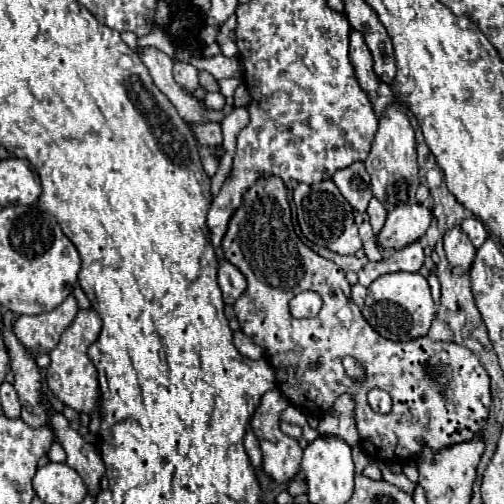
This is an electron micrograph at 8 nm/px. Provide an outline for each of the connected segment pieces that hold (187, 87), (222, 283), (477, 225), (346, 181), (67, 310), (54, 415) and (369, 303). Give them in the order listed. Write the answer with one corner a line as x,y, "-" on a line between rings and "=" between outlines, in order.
175,62
173,66
173,76
175,76
175,82
185,90
185,92
195,92
195,88
199,86
199,76
197,76
197,68
193,68
191,64
187,62
=
219,260
219,268
217,268
217,284
223,292
223,300
225,304
233,304
247,288
247,280
245,276
227,260
=
477,218
463,220
463,222
461,222
461,230
469,236
469,240
473,242
475,248
479,248
479,246
487,240
487,230
485,230
485,226
483,226
=
353,162
351,166
337,170
333,174
333,182
337,184
343,198
357,212
367,210
367,202
371,200
371,182
369,182
369,174
367,174
363,162
=
69,294
67,300
51,312
43,312
37,316
17,316
15,336
19,336
19,340
23,340
23,344
27,344
31,352
35,352
35,356
39,352
51,352
61,334
73,324
77,312
77,300
73,294
=
51,410
49,416
49,424
57,436
57,442
65,448
67,452
67,464
71,468
75,468
79,472
79,476
83,478
89,494
97,496
101,492
99,482
105,474
105,464
101,460
101,454
95,450
93,444
85,442
79,432
75,432
67,418
55,410
=
395,272
395,274
383,274
369,286
369,296
365,300
363,316
365,320
385,338
389,340
413,340
419,336
425,336
433,318
435,318
435,302
431,298
431,290
427,280
415,272

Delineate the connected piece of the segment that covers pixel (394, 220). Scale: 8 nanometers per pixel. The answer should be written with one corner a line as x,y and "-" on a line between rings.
417,202
395,208
379,234
379,244
383,250
401,250
407,244
419,240
433,220
431,208
425,208

